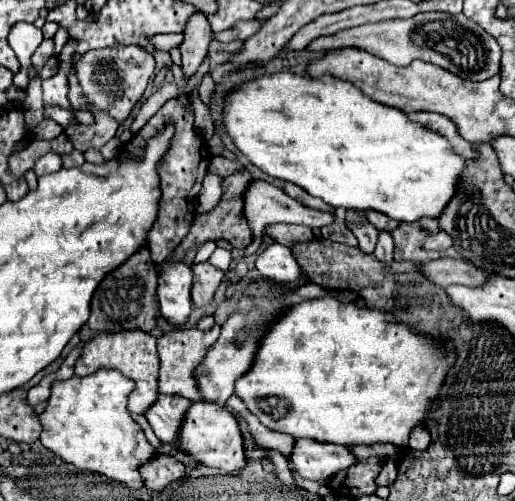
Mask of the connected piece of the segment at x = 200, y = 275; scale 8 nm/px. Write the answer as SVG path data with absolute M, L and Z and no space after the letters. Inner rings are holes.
M208 262L202 264L194 264L192 266L194 272L194 286L192 286L192 302L194 306L208 306L214 298L216 288L220 286L224 272L210 266Z

